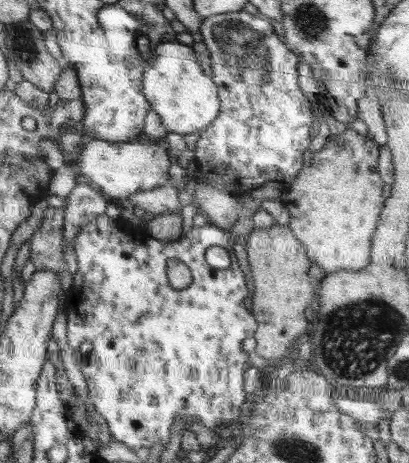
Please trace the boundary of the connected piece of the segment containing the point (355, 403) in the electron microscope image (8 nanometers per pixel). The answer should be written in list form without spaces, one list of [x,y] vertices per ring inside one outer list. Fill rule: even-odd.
[[[333,390],[332,395],[333,402],[337,405],[337,408],[345,414],[348,414],[355,422],[366,422],[367,424],[375,425],[377,430],[379,422],[381,420],[389,418],[391,416],[387,415],[379,401],[373,400],[372,398],[352,398],[351,396],[343,397],[343,395],[337,394]]]

